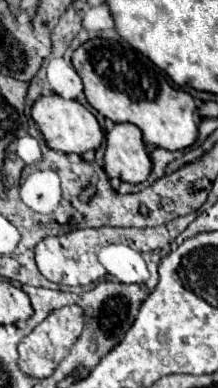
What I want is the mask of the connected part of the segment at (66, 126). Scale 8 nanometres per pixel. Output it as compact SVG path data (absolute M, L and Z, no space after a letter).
M52 93L52 95L40 97L38 101L34 101L30 115L38 123L42 135L46 139L46 145L54 151L82 155L90 149L98 149L100 143L102 143L104 133L102 133L102 129L96 121L96 117L78 101L68 101L68 99L62 99L62 97Z

